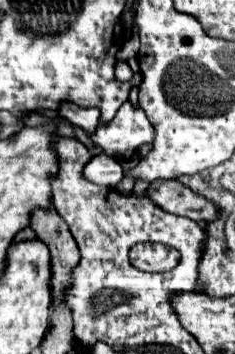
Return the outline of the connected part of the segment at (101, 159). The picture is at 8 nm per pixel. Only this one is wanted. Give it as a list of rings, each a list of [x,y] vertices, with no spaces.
[[[95,155],[91,157],[89,163],[83,167],[83,177],[93,183],[93,185],[103,185],[103,187],[115,187],[123,179],[123,167],[119,165],[117,159],[109,155]]]

